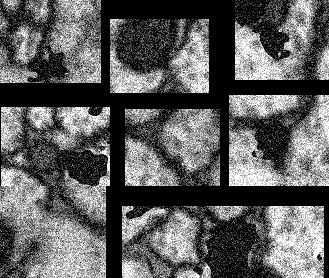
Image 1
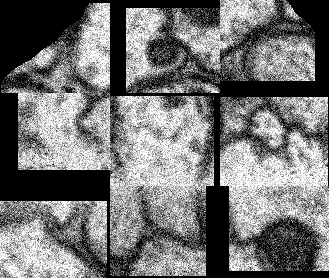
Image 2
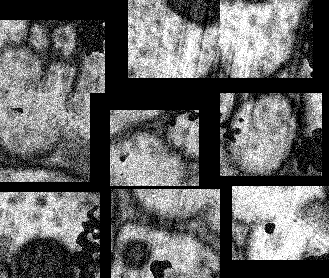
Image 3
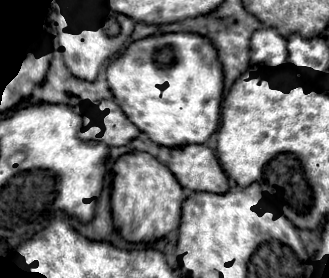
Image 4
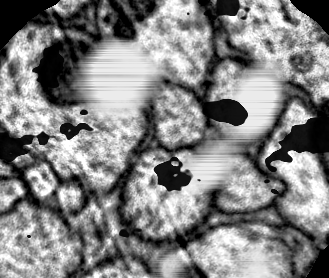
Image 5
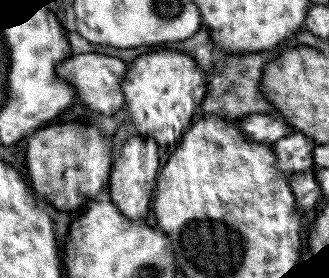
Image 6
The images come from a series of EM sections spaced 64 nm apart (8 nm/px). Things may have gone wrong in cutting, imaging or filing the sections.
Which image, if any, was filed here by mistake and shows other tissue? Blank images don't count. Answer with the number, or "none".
none

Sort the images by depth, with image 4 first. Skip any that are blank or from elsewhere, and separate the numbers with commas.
4, 2, 1, 3, 5, 6

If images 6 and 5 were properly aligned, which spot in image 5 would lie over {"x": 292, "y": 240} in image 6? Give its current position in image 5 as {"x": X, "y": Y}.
{"x": 2, "y": 115}

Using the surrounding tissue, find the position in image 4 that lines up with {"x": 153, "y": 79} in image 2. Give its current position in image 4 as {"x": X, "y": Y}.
{"x": 113, "y": 54}

